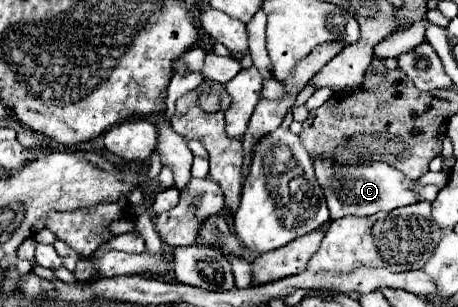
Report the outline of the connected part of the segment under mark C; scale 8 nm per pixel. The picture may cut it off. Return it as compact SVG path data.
M315 160L315 176L325 192L327 206L331 212L331 220L357 214L371 216L375 212L391 212L401 206L409 206L415 202L433 202L437 198L437 186L419 186L415 180L409 180L405 174L397 172L385 162L357 164L357 166L341 166L331 160Z

